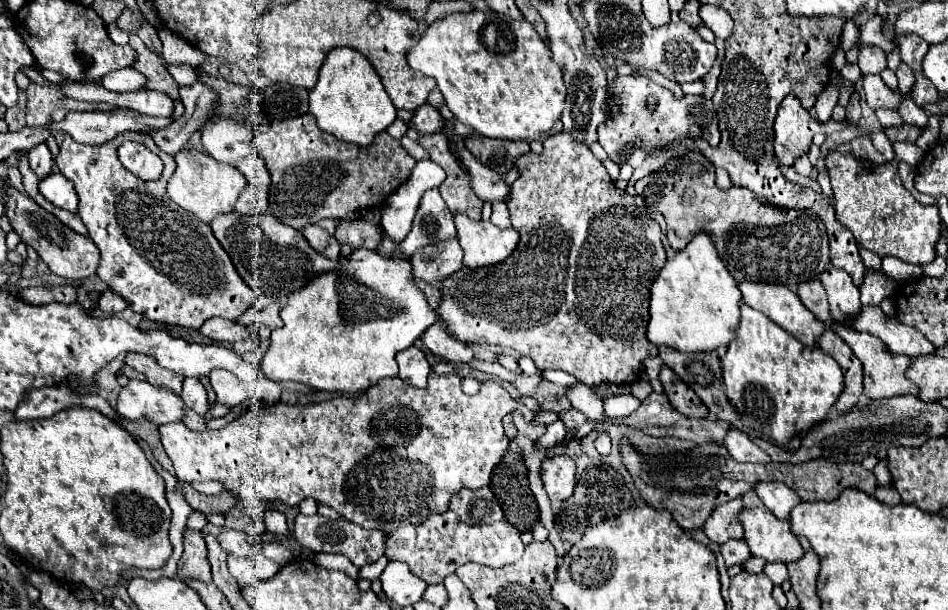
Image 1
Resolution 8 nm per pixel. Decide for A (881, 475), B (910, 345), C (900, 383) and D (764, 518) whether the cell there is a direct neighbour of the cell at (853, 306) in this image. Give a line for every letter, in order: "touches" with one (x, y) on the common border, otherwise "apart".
A: apart
B: touches (856, 313)
C: touches (839, 323)
D: apart

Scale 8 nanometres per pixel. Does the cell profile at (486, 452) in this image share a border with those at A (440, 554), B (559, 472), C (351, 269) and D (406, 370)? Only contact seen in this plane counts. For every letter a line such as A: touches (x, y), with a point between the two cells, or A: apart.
A: touches (419, 522)
B: apart
C: touches (380, 380)
D: touches (414, 385)

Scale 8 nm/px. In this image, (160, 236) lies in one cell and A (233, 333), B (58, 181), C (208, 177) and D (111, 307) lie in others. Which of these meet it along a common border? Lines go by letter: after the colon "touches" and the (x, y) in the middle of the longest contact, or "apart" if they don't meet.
A: touches (216, 316)
B: touches (73, 187)
C: touches (177, 204)
D: touches (120, 296)

